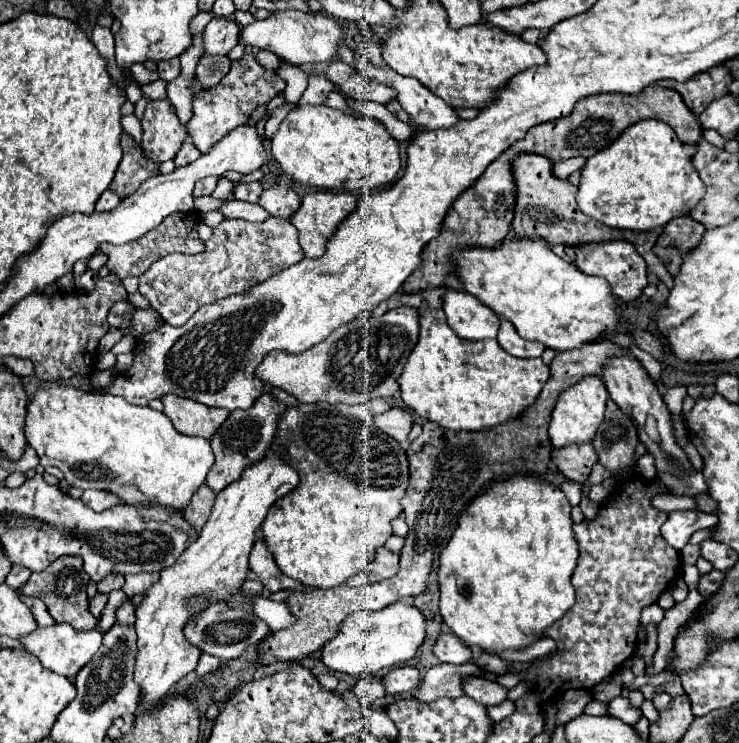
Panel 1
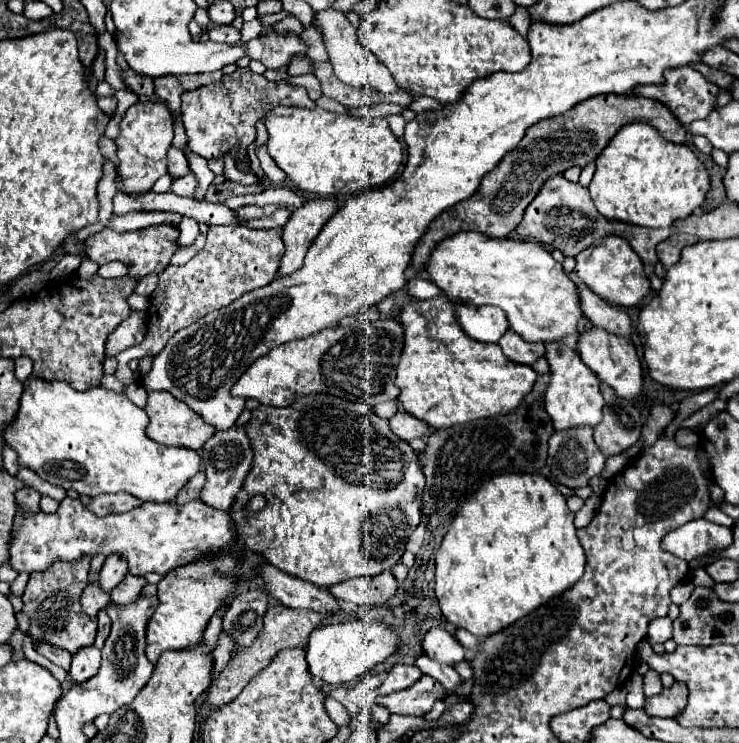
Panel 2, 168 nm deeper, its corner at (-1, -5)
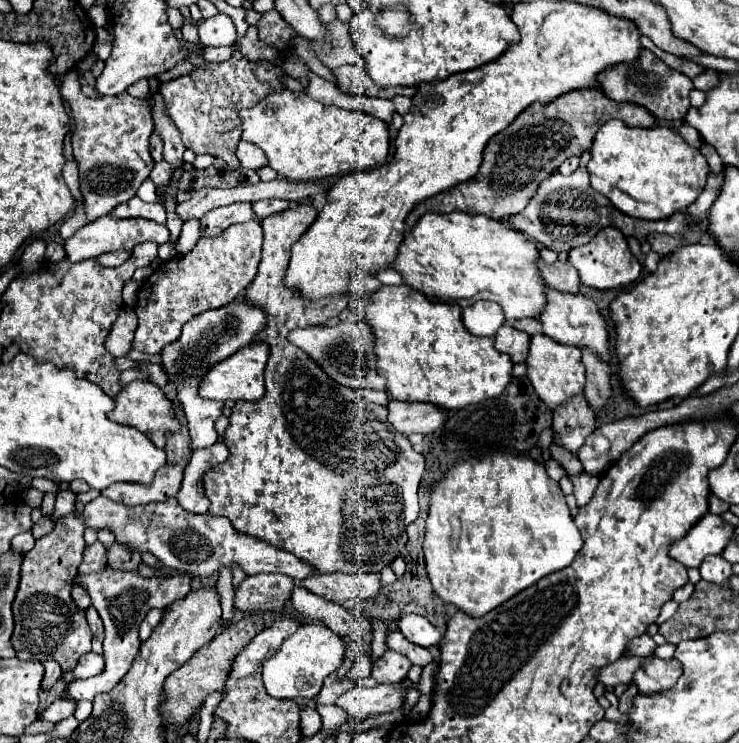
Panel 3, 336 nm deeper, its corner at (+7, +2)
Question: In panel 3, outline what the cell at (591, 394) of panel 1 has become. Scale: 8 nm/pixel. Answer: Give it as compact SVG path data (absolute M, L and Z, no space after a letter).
M535 333L535 335L531 335L529 355L525 359L525 365L527 365L527 377L533 383L535 393L551 409L555 409L557 405L561 405L569 397L583 391L585 369L581 363L581 349L579 347L561 345L543 333Z

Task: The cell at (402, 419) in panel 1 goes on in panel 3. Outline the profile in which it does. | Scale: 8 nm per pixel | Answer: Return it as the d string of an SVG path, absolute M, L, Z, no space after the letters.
M389 401L389 421L391 425L405 435L411 433L433 433L439 429L447 417L449 411L439 409L437 405L427 405L427 403L401 403L401 401Z

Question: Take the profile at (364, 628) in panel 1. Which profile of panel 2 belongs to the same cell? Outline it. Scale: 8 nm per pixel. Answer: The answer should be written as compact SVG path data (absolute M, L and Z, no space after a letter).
M355 618L349 622L321 626L315 632L311 632L305 658L313 678L329 684L347 684L357 680L369 668L391 658L399 650L399 646L401 646L401 636L389 624L383 622L367 624Z

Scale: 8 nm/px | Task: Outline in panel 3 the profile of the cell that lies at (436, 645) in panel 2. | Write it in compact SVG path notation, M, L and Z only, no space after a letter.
M405 615L399 621L399 631L415 645L421 647L431 647L437 645L441 641L441 631L437 627L433 627L425 617L419 615Z

